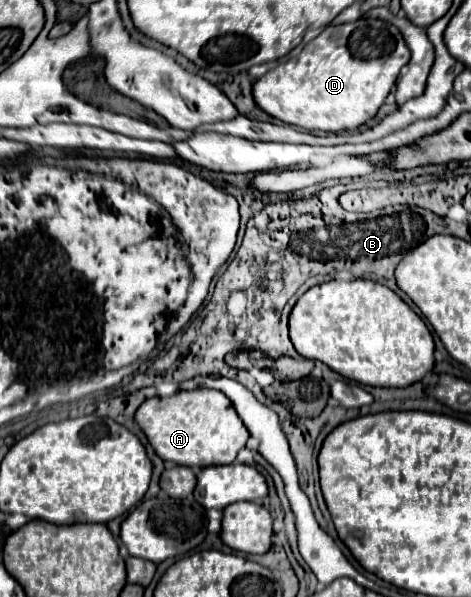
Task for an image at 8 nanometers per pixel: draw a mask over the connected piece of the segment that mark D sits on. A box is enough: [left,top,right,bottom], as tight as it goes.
[253,18,409,132]

